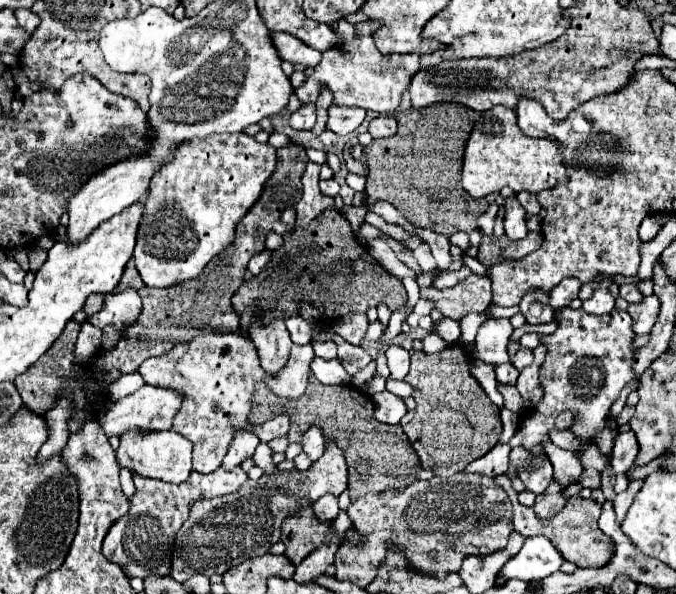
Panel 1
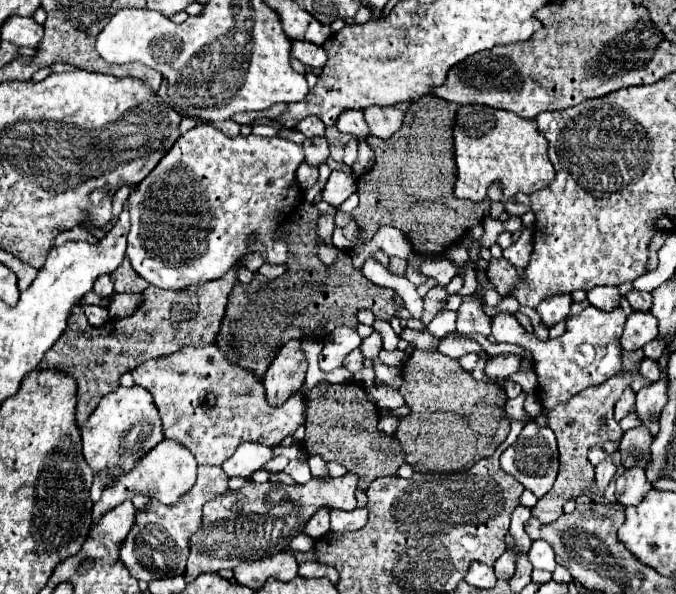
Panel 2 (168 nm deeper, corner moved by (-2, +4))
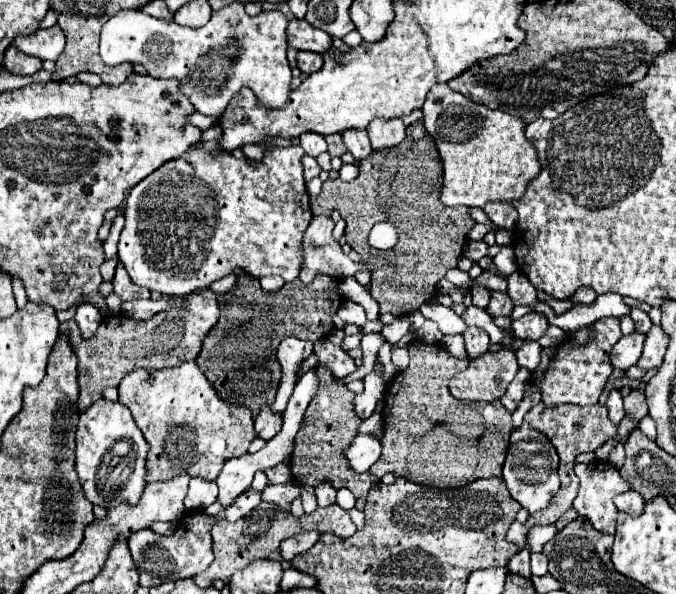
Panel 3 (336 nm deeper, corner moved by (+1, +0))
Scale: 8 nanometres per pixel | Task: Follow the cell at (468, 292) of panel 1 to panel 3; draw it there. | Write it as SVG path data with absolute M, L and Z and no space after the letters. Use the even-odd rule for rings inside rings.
M473 326L467 328L463 338L465 338L465 350L467 350L469 358L479 358L479 354L489 352L489 348L491 348L489 334L485 334L479 328L473 328Z

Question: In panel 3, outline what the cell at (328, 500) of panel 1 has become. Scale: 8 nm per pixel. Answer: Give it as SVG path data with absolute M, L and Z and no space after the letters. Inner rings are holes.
M303 532L303 534L297 534L297 536L281 542L281 546L279 546L281 558L283 560L293 560L297 554L307 552L317 540L319 540L319 532Z

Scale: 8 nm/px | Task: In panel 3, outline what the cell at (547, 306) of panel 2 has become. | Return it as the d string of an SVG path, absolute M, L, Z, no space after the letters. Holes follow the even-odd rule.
M539 312L525 314L523 318L511 322L513 336L519 338L519 340L539 340L545 334L547 326L549 326L547 318L543 314L539 314Z

